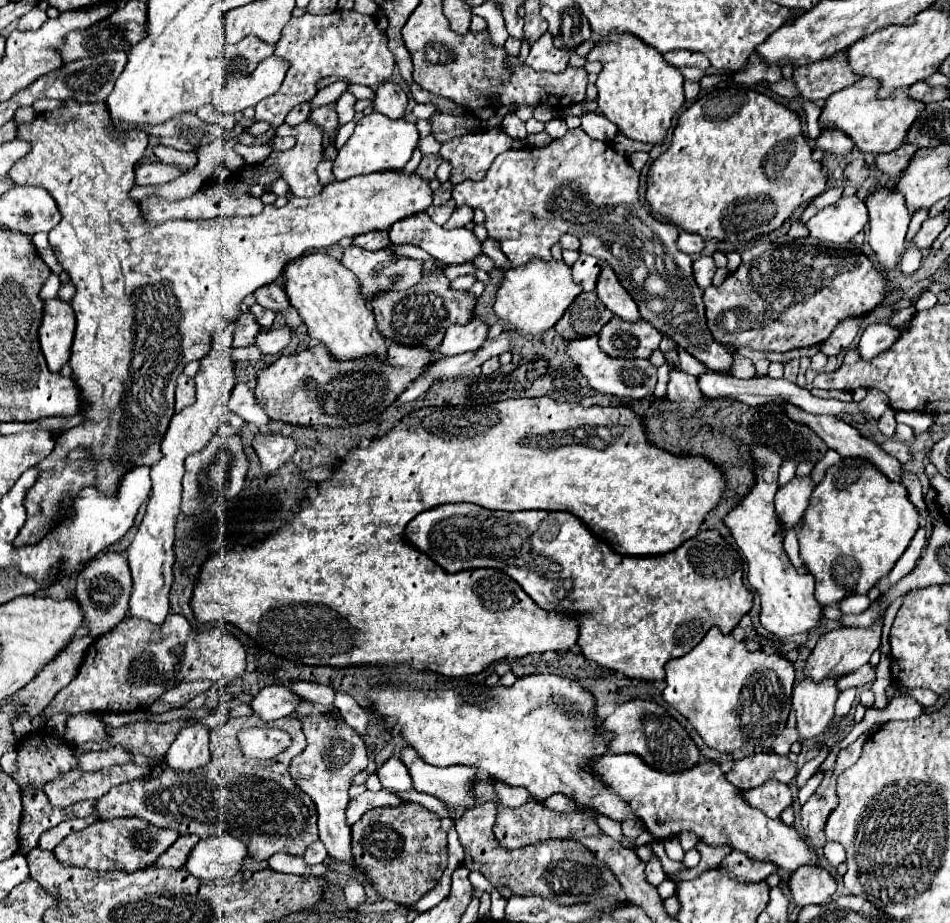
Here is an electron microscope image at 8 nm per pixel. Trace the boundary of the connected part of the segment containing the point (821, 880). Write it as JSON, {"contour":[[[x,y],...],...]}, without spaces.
{"contour":[[[801,866],[793,872],[789,888],[799,906],[827,904],[837,892],[837,882],[821,866]]]}

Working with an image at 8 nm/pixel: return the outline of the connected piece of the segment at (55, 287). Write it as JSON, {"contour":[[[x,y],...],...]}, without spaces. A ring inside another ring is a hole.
{"contour":[[[51,274],[49,280],[43,284],[41,288],[41,298],[43,300],[51,300],[51,298],[57,298],[57,292],[59,292],[59,286],[61,286],[61,280],[57,274]]]}

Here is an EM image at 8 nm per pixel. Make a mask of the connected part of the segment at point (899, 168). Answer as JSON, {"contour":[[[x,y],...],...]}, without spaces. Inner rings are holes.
{"contour":[[[905,144],[903,148],[897,148],[895,152],[889,154],[879,154],[877,156],[877,168],[889,176],[891,180],[897,180],[899,174],[903,174],[903,170],[907,168],[907,162],[911,162],[911,154],[915,154],[915,146]]]}

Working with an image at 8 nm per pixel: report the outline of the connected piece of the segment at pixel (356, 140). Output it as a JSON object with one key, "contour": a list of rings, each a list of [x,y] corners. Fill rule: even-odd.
{"contour":[[[371,112],[357,122],[353,136],[339,150],[337,160],[333,162],[333,174],[337,180],[347,180],[359,174],[401,170],[411,158],[413,150],[417,148],[417,142],[419,142],[419,132],[413,122],[407,122],[405,118],[391,120],[379,112]]]}

